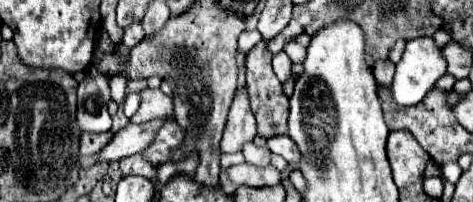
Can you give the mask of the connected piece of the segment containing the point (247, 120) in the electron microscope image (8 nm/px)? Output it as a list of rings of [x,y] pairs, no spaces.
[[[247,84],[237,88],[237,96],[233,98],[229,118],[227,118],[227,130],[223,132],[221,150],[223,152],[239,152],[245,142],[253,140],[257,134],[255,116],[251,114],[249,98],[247,98]]]

